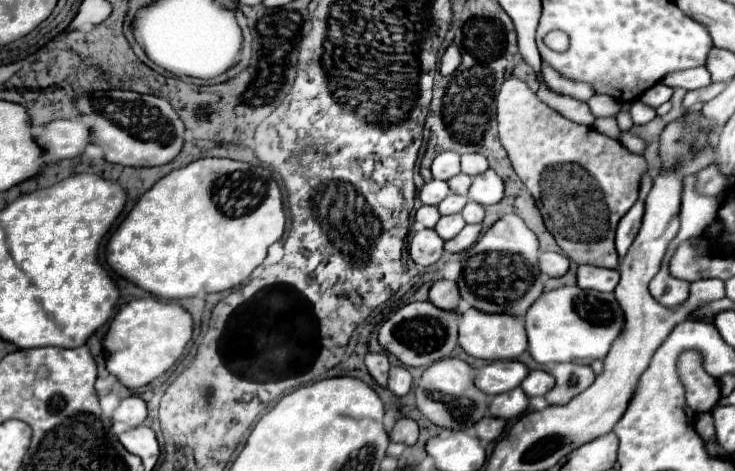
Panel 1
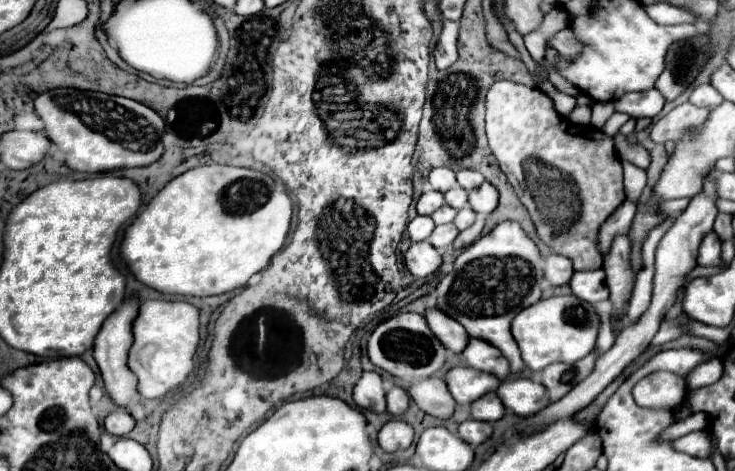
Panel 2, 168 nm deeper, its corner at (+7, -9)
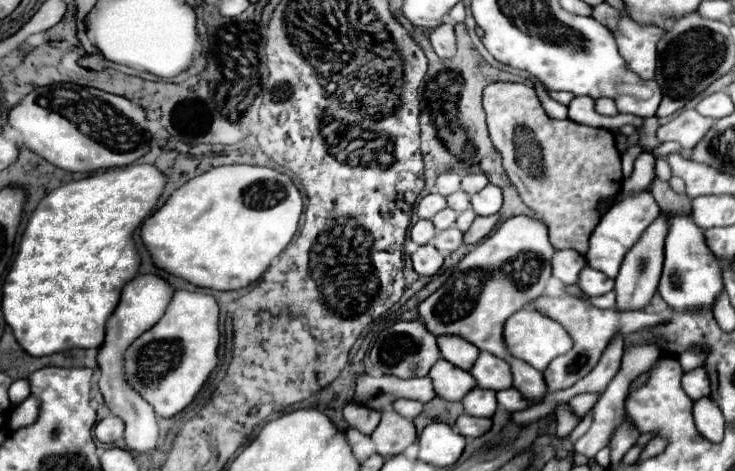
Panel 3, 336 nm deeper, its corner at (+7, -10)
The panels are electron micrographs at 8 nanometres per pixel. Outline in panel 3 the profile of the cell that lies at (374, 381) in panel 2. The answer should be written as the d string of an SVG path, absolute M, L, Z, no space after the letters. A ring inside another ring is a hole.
M349 402L349 404L345 406L343 414L345 414L345 420L347 420L349 428L355 428L355 430L359 430L359 432L363 432L363 434L371 434L371 432L377 428L383 410L367 408L367 406L361 404L361 402Z

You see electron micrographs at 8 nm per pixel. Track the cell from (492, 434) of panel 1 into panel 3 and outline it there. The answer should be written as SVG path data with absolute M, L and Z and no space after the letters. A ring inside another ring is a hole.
M461 414L457 418L457 430L465 438L479 438L485 432L489 432L489 428L491 428L489 418L475 418L475 416L467 416L467 414Z

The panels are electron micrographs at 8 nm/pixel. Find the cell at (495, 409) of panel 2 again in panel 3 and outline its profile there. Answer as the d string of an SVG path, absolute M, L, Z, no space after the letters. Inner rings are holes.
M475 388L463 398L465 414L469 416L479 416L479 418L491 418L497 410L497 400L493 390L483 390Z

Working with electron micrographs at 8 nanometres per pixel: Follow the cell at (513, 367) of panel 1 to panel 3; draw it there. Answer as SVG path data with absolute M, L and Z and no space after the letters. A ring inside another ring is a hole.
M439 360L435 368L429 372L429 376L437 390L437 396L449 402L461 402L463 396L477 386L475 378L467 370L461 370L449 364L447 360Z

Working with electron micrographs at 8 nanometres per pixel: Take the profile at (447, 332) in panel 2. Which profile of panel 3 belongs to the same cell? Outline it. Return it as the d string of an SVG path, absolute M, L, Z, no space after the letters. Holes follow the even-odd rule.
M451 334L437 336L437 346L445 360L449 360L451 364L465 368L465 370L469 370L473 366L475 358L479 356L479 348L469 344L461 336L451 336Z

